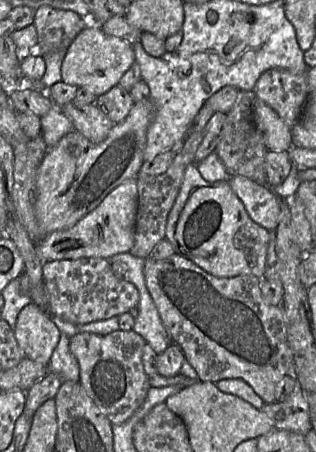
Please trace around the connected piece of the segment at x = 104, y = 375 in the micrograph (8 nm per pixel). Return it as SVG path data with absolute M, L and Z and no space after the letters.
M134 330L106 335L80 332L70 339L70 351L79 364L79 382L112 425L125 423L145 402L151 387L142 362L146 343Z

